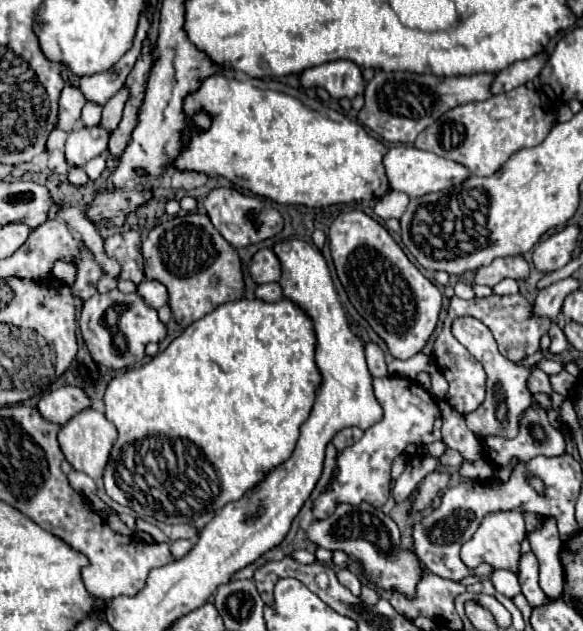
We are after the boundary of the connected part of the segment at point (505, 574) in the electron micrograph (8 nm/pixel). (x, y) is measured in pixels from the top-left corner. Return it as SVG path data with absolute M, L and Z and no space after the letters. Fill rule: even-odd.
M495 569L493 575L491 575L491 581L495 585L495 589L503 595L507 595L509 599L515 597L521 587L519 587L519 581L517 581L517 575L511 573L511 571L503 571L503 569Z

